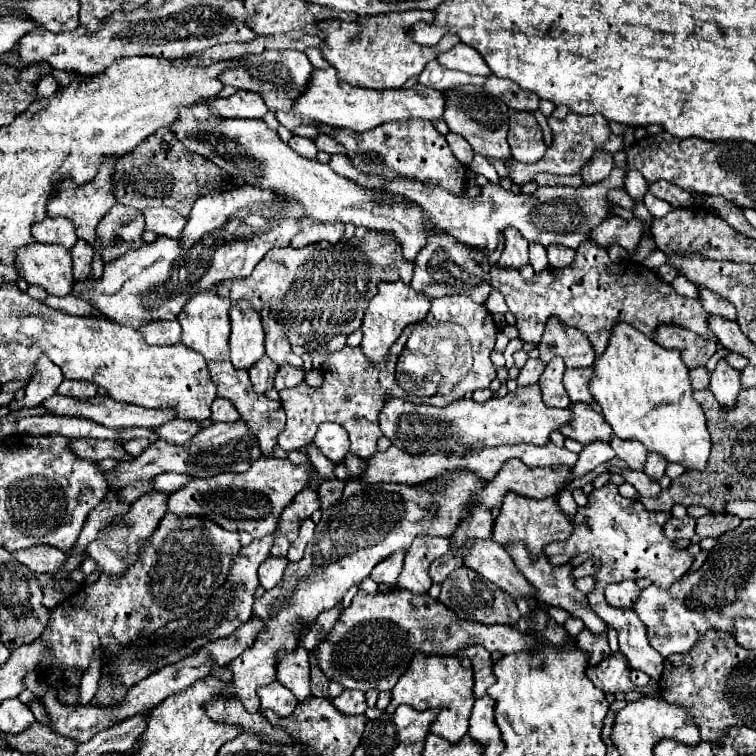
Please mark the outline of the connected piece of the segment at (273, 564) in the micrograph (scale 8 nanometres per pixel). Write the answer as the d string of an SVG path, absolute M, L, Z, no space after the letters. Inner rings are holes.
M268 557L260 569L258 569L258 579L260 579L260 585L268 591L272 589L280 579L282 579L282 573L288 565L288 559L286 557Z

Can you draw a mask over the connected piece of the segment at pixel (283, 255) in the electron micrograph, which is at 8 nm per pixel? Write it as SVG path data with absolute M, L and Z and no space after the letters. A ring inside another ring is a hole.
M366 231L362 239L342 239L338 243L312 243L302 249L272 249L252 271L250 277L224 281L218 285L218 293L226 295L232 303L238 303L242 299L250 301L252 307L262 311L264 305L272 307L272 313L276 315L276 321L284 327L288 339L292 345L304 345L308 341L324 339L330 341L338 333L352 333L362 325L364 311L368 307L368 301L372 295L376 295L376 285L380 281L398 281L410 283L414 271L414 261L404 259L400 253L400 243L394 235L386 231Z

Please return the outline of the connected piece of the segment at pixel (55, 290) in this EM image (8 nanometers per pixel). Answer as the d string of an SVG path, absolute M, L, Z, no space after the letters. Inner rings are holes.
M32 243L16 249L18 275L28 285L44 287L50 295L66 297L72 293L72 259L70 251L58 245Z

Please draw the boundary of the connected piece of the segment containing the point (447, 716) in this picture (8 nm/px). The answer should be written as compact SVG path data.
M416 653L406 673L394 685L392 701L386 711L392 713L396 711L398 705L410 705L414 709L438 709L438 716L431 725L430 732L456 743L468 731L468 719L472 713L472 705L476 701L472 693L472 685L474 685L474 675L472 675L472 663L468 659L458 659L452 655Z

